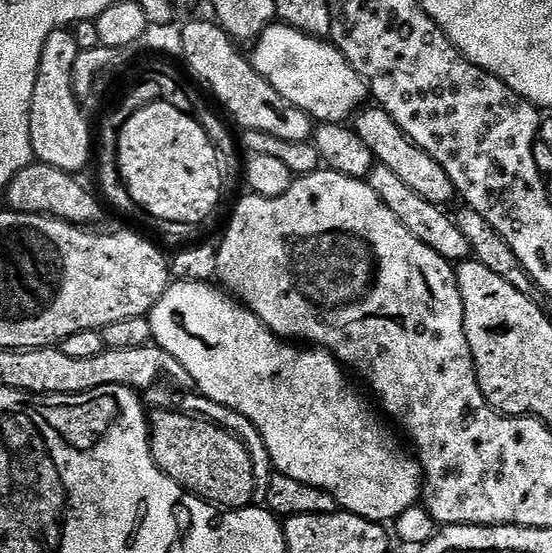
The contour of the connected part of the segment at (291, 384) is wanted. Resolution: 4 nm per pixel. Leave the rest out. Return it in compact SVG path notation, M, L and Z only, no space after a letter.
M213 282L170 283L148 318L154 341L191 374L196 391L255 422L265 439L270 465L276 471L295 478L295 482L307 482L307 486L327 490L344 511L365 520L392 522L422 499L423 477L416 455L410 454L404 443L393 441L392 434L381 425L382 417L377 417L368 402L353 389L346 369L332 352L282 340L251 309Z

